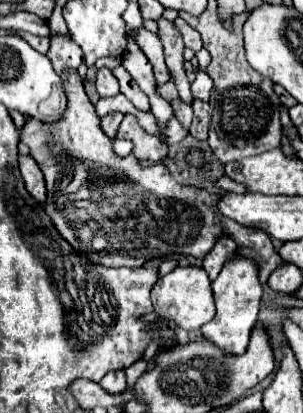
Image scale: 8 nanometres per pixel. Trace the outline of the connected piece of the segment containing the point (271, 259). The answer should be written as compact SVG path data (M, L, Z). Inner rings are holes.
M77 72L63 74L63 86L67 110L61 122L47 124L27 118L21 128L21 142L31 148L31 156L45 176L45 212L75 250L101 266L137 268L157 256L169 256L171 252L203 258L217 238L231 236L239 252L251 256L259 264L263 284L269 272L283 264L283 258L265 232L241 226L219 214L217 194L177 184L163 164L143 168L135 156L119 158L113 152L113 142L99 126L101 118L83 90L81 76ZM103 176L121 178L103 184Z

